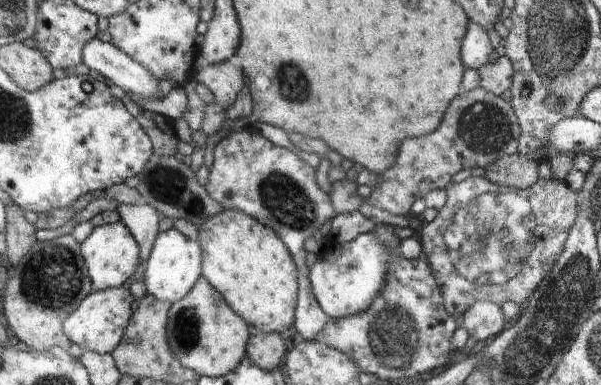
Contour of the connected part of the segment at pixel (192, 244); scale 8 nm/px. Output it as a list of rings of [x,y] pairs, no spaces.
[[[169,229],[160,232],[145,263],[144,282],[147,286],[147,294],[172,305],[188,296],[200,278],[201,247],[199,243],[191,238],[187,241],[187,237],[179,230]]]

